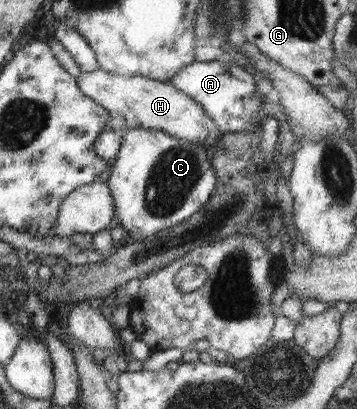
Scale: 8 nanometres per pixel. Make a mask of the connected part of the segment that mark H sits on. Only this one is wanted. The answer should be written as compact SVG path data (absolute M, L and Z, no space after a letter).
M100 68L95 71L83 72L76 77L79 89L96 104L105 108L110 115L121 115L124 122L124 129L155 129L171 134L177 139L195 143L201 147L212 150L218 143L218 139L222 135L218 130L217 124L211 119L194 99L173 87L169 82L157 81L143 76L119 76Z

